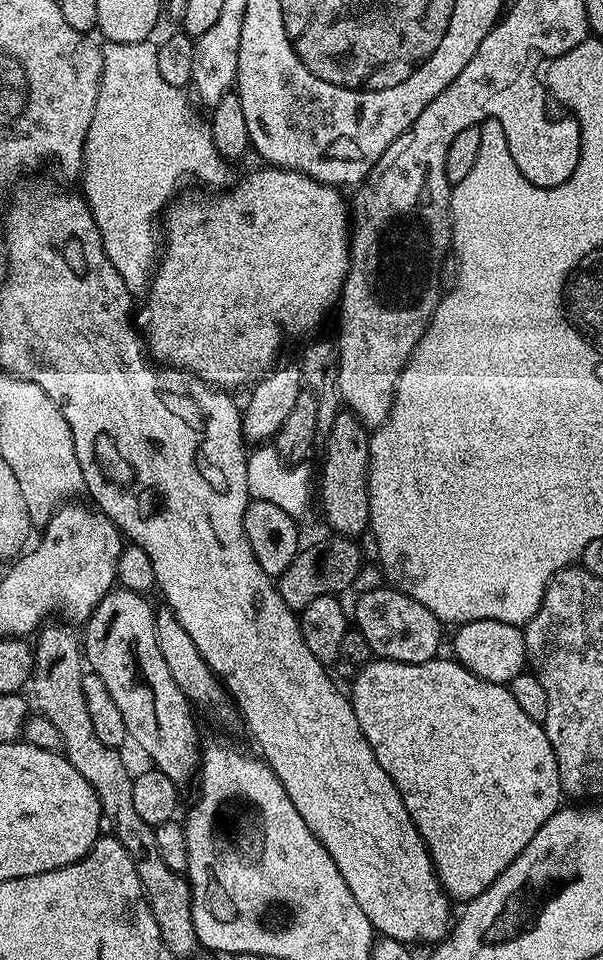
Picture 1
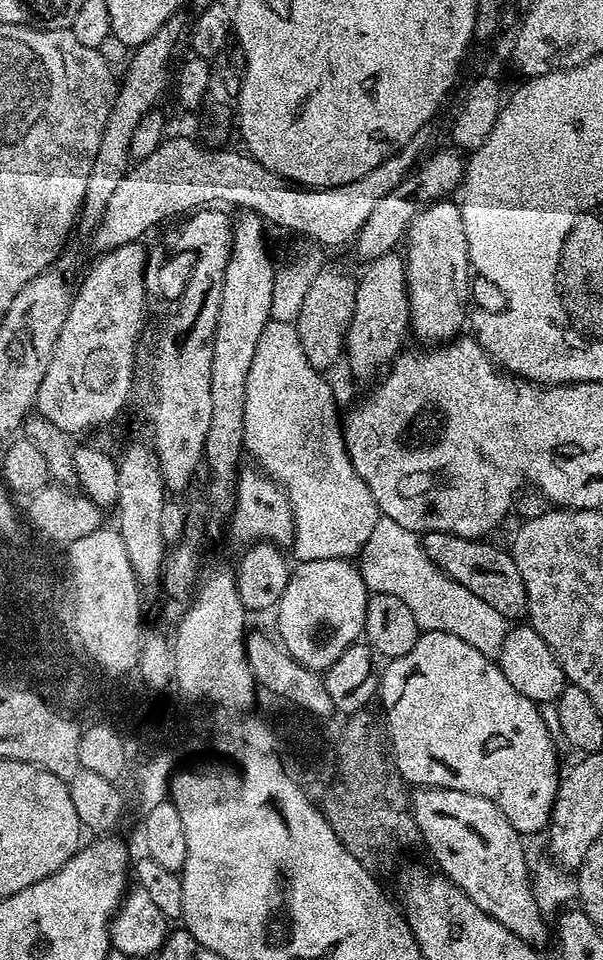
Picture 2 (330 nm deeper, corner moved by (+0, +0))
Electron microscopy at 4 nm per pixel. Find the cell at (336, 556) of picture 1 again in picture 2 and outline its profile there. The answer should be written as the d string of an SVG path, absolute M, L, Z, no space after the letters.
M425 532L422 543L430 562L438 566L458 586L466 586L470 594L482 598L498 614L505 616L510 622L520 622L528 615L526 602L526 586L522 582L522 573L514 562L511 551L507 547L499 548L496 544L487 544L487 539L471 540L445 532Z

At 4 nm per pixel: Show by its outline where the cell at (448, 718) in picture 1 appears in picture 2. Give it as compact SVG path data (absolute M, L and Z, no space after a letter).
M421 631L420 637L414 642L414 646L410 646L410 650L406 650L406 654L401 656L391 657L387 661L388 664L384 668L384 673L379 673L378 676L378 700L379 703L384 703L383 715L386 717L386 731L390 737L390 751L396 761L396 769L400 771L401 776L404 777L405 781L413 782L412 780L417 780L416 784L420 786L431 786L434 788L453 788L458 791L466 791L470 794L481 795L482 798L489 799L490 802L494 802L495 806L498 806L499 810L502 810L502 814L509 819L509 822L514 826L514 830L521 834L527 834L527 832L540 832L543 833L548 827L548 822L552 818L552 807L556 801L556 791L560 785L560 777L562 772L562 767L556 761L556 744L552 741L553 729L550 727L548 729L548 724L544 721L544 716L542 713L541 705L537 704L536 701L526 698L526 694L518 694L518 690L514 690L514 686L510 686L510 682L506 682L506 674L502 674L499 663L493 657L482 654L478 650L474 650L474 646L470 646L470 642L462 642L462 638L454 638L454 634L446 634L445 632L425 632Z

